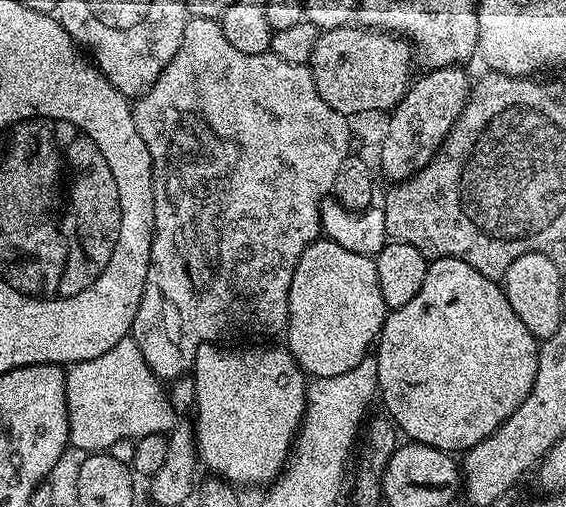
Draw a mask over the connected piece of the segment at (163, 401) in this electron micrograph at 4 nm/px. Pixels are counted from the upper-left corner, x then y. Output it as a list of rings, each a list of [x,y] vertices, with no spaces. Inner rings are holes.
[[[133,335],[120,338],[112,350],[65,369],[66,401],[70,415],[70,444],[87,454],[102,454],[122,439],[135,441],[148,434],[168,434],[176,415],[167,399],[167,389],[144,362]]]

